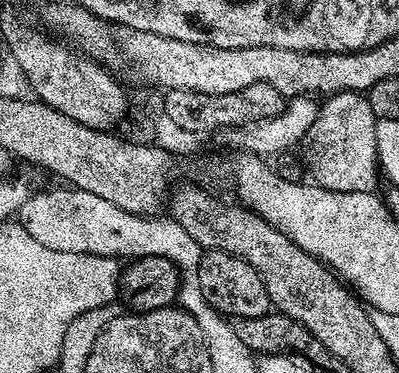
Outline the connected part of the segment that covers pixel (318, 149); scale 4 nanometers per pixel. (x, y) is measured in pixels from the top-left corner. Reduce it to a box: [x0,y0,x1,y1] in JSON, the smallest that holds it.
[298,91,378,193]

